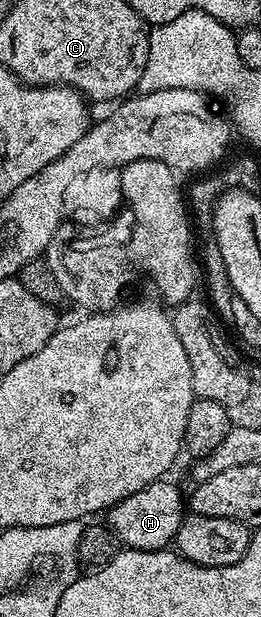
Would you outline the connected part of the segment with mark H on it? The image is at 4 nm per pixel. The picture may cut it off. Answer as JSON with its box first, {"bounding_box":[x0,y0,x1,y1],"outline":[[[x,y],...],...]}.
{"bounding_box":[106,478,186,552],"outline":[[[161,478],[156,483],[138,490],[138,494],[130,494],[130,498],[122,498],[106,513],[107,527],[112,529],[117,541],[124,548],[136,548],[139,552],[159,552],[173,543],[186,519],[186,500],[167,479]]]}

